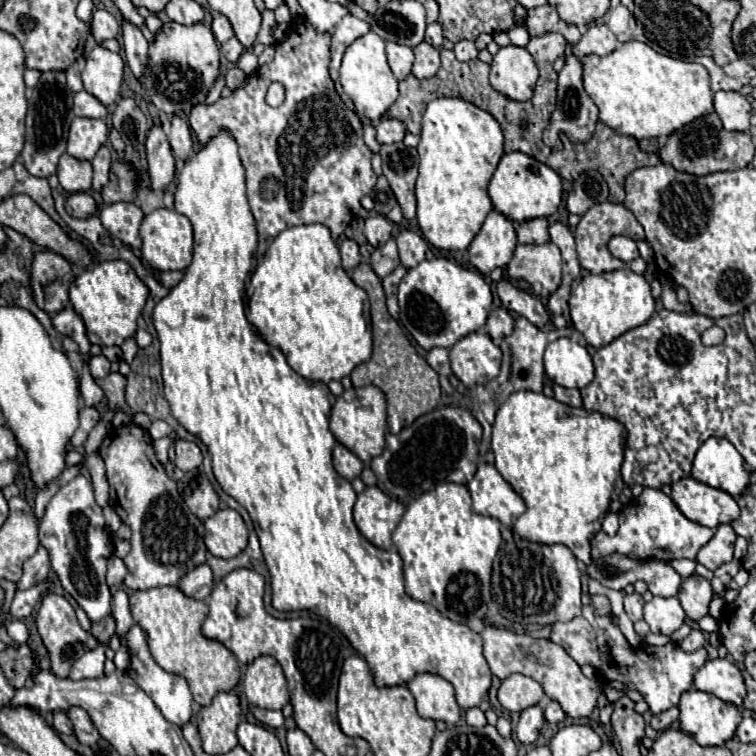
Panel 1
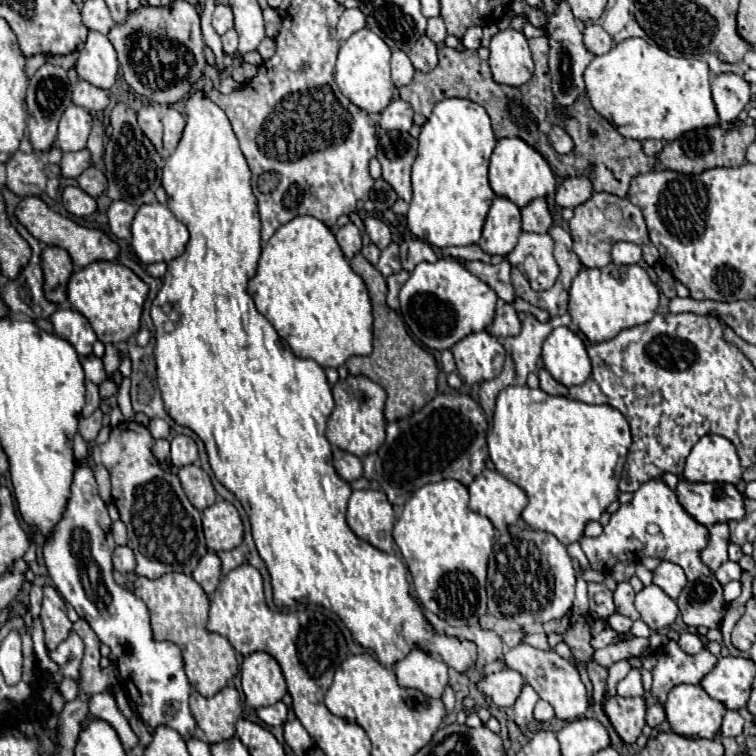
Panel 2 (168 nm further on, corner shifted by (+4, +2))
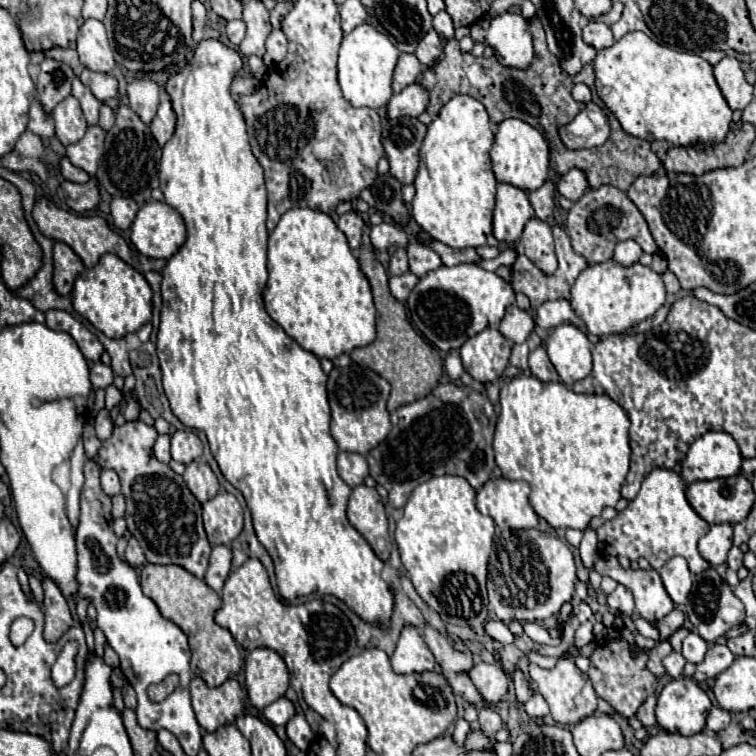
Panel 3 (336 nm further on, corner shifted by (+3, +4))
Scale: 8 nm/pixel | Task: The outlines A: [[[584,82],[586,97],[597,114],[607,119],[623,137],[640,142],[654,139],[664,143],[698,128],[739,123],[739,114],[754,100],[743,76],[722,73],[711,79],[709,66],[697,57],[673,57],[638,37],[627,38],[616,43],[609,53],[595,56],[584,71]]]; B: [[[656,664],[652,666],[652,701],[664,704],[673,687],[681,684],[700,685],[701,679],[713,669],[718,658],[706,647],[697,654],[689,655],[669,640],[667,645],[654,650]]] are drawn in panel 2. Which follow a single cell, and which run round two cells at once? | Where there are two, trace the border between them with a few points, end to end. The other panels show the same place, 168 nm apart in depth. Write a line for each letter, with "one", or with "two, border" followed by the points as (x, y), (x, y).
A: two, border (711, 79), (709, 81), (711, 98), (720, 123)
B: one

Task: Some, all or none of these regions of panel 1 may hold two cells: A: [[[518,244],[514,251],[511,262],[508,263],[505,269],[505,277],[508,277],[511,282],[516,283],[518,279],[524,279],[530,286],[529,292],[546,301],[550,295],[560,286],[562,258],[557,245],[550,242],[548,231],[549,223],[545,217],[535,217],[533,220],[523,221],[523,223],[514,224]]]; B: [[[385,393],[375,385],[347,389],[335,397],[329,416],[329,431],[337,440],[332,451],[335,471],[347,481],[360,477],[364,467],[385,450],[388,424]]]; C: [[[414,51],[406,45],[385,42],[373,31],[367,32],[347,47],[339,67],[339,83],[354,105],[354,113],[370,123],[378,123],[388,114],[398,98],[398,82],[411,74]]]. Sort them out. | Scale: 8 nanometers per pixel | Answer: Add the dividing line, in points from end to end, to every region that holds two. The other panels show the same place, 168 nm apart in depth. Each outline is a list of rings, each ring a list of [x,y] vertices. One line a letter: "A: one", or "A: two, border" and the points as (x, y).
A: two, border (549, 242), (542, 244), (518, 244)
B: two, border (337, 442), (341, 442), (346, 446), (365, 466)
C: two, border (386, 42), (385, 54), (387, 63), (397, 82)

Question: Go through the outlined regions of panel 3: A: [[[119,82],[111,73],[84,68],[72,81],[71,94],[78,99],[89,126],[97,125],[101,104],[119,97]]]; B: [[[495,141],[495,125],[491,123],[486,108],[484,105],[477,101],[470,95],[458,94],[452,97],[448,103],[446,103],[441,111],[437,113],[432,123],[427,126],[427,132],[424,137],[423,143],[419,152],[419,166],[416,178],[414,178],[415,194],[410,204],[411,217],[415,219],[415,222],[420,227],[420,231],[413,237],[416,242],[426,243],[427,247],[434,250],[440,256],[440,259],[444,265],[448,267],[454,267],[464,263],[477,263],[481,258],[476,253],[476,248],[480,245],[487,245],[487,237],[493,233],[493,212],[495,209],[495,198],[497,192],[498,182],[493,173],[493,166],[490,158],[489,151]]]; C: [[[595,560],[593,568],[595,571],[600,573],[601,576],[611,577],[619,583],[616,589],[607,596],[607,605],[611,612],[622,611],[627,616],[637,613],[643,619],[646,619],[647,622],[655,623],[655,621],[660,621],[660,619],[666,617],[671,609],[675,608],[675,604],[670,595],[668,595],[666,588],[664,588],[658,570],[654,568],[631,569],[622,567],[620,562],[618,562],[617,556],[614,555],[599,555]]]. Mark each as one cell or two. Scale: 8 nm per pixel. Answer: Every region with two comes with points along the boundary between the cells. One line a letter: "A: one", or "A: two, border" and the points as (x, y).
A: two, border (79, 76), (79, 79), (101, 103)
B: two, border (420, 230), (424, 230), (433, 238), (455, 248), (465, 248), (467, 246), (475, 248)
C: two, border (619, 584), (623, 584), (631, 592), (636, 612)

